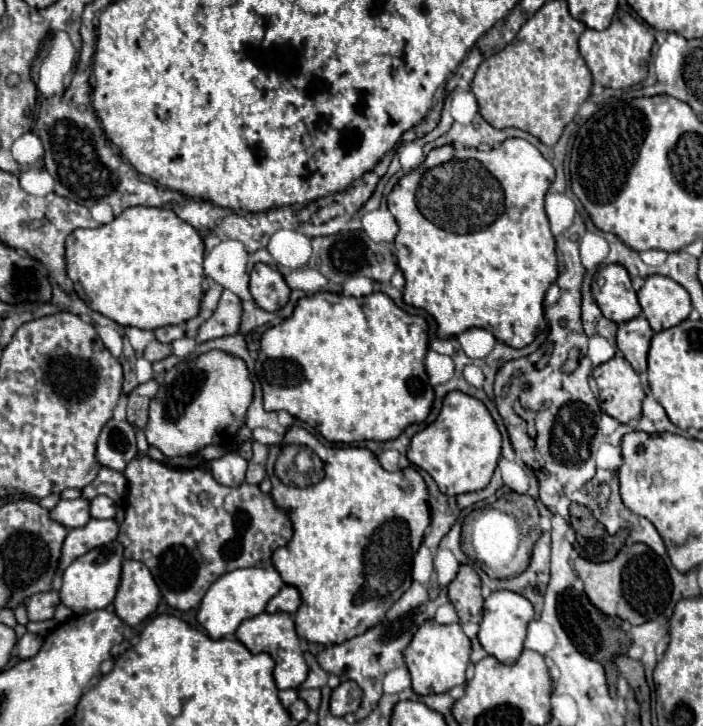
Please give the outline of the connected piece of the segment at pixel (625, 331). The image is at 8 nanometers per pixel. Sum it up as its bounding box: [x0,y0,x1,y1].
[618,316,654,372]

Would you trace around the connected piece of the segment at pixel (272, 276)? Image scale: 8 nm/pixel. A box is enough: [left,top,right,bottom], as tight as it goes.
[250,264,290,312]

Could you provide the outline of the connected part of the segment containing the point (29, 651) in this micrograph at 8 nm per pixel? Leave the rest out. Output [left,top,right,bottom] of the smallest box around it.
[16,632,44,660]

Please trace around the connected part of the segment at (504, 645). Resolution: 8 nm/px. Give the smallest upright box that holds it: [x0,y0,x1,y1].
[478,590,534,664]

